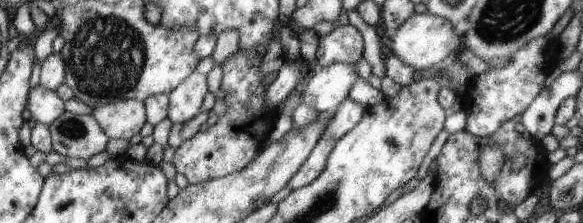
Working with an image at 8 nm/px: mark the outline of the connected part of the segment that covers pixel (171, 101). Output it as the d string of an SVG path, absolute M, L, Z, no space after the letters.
M193 70L168 93L168 118L173 124L183 123L199 113L207 85L205 74Z

